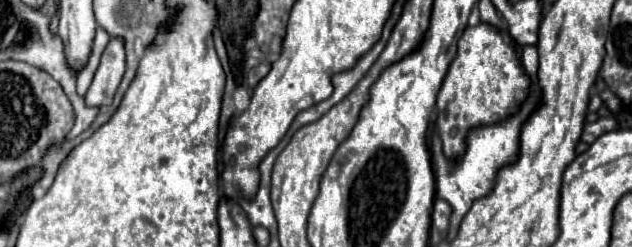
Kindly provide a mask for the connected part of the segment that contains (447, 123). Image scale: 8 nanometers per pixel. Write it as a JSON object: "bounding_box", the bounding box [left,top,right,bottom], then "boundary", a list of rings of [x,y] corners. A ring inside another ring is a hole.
{"bounding_box":[436,23,530,159],"boundary":[[[480,23],[476,27],[468,27],[458,41],[458,53],[436,99],[436,129],[442,139],[442,151],[446,151],[446,159],[462,159],[462,151],[466,151],[466,135],[472,127],[492,125],[514,113],[524,101],[528,85],[530,81],[524,75],[514,49],[504,43],[492,25]]]}

